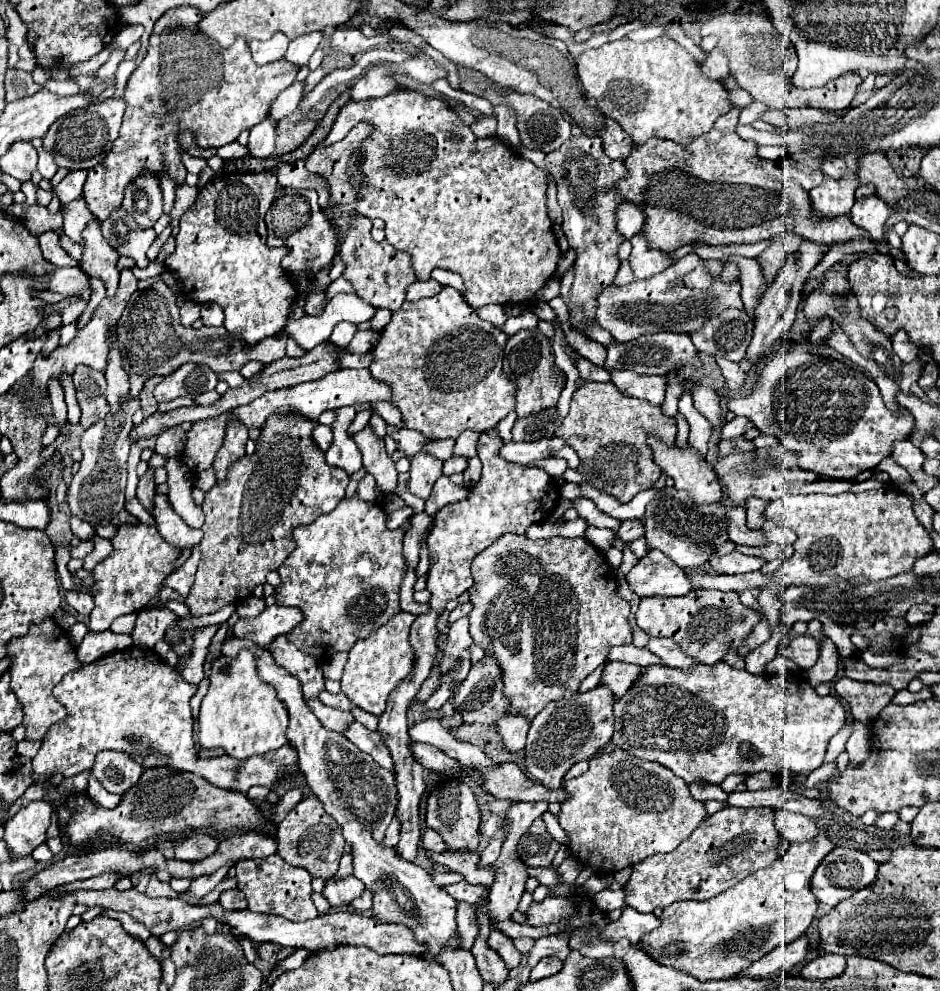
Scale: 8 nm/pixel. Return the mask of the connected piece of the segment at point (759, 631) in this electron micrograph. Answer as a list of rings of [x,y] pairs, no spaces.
[[[761,614],[761,622],[757,622],[757,626],[753,626],[749,638],[745,638],[745,646],[741,646],[741,650],[737,652],[739,658],[745,658],[757,646],[761,646],[763,642],[767,642],[769,636],[771,636],[771,626],[769,626],[769,622],[765,622],[765,614]]]

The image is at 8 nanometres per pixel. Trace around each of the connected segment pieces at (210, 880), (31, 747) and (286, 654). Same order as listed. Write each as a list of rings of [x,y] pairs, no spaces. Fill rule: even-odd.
[[[229,862],[229,866],[225,866],[225,870],[217,870],[217,872],[213,872],[213,874],[209,874],[209,876],[201,876],[201,878],[195,878],[193,880],[193,884],[191,884],[191,888],[187,890],[191,896],[205,896],[207,892],[211,892],[225,876],[227,876],[227,872],[229,872],[229,868],[233,866],[235,862]]]
[[[21,741],[17,744],[17,753],[20,756],[33,758],[37,754],[37,749],[41,746],[40,741]]]
[[[277,636],[267,646],[267,650],[273,654],[273,660],[277,660],[279,666],[289,670],[301,682],[305,700],[319,696],[319,692],[325,686],[323,686],[323,670],[317,658],[297,650],[293,642],[289,642],[285,636]]]

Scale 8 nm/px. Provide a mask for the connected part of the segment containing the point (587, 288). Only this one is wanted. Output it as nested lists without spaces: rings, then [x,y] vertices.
[[[573,136],[561,148],[553,150],[545,158],[547,172],[557,180],[557,200],[563,210],[563,234],[569,246],[577,252],[575,260],[575,282],[571,288],[573,318],[575,328],[581,330],[583,318],[595,318],[597,294],[609,286],[619,270],[617,248],[625,238],[617,232],[617,206],[625,198],[617,192],[615,184],[625,178],[625,162],[611,160],[603,152],[603,142],[599,136]]]

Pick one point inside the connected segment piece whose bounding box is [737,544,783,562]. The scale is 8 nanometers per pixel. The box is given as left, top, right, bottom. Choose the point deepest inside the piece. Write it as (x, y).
(771, 551)

